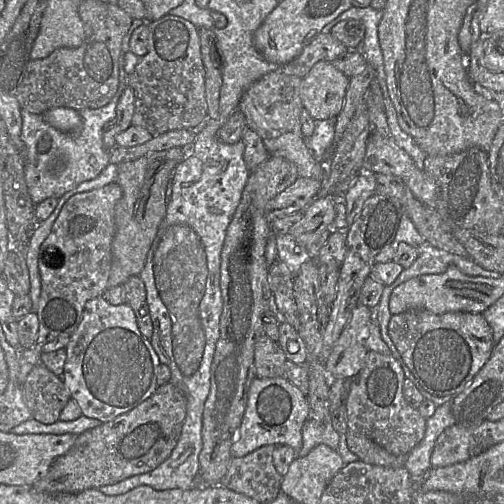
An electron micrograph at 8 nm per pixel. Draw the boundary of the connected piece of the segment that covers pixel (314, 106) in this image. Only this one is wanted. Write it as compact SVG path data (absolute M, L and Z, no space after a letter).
M330 62L313 65L302 78L300 98L314 120L336 119L344 106L349 79Z

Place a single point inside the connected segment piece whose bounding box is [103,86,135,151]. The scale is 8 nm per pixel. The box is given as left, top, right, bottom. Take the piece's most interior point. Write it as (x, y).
(125, 110)

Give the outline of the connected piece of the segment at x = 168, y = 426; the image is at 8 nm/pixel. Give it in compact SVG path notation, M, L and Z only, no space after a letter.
M172 382L161 385L147 400L112 421L80 434L71 449L57 458L48 473L32 487L50 494L75 494L88 489L116 484L126 478L154 470L170 457L181 435L186 418L187 399L185 394Z

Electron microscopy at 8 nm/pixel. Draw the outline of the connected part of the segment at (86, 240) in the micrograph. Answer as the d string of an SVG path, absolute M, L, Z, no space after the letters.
M111 183L73 195L60 211L39 251L41 293L37 307L37 345L44 345L61 334L72 335L82 320L86 303L108 289L116 233L115 207L122 195L122 188Z

